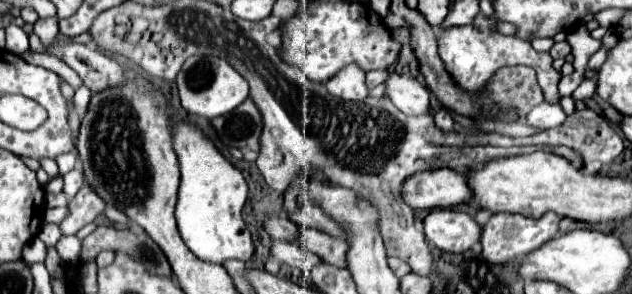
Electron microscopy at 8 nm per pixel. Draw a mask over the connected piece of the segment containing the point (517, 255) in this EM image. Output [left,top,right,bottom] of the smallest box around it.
[481,213,559,263]

